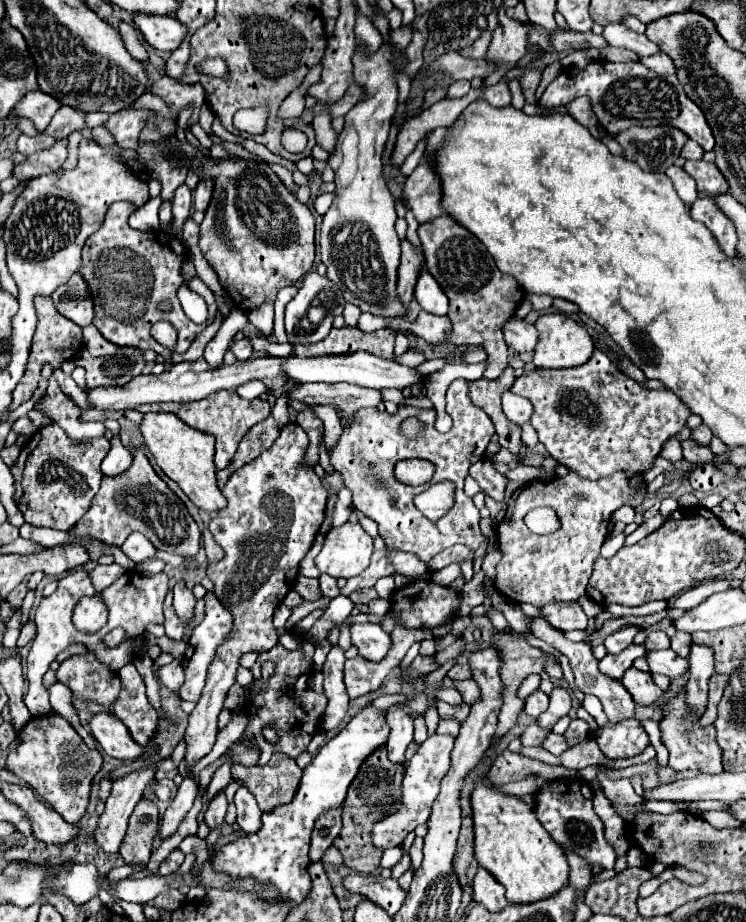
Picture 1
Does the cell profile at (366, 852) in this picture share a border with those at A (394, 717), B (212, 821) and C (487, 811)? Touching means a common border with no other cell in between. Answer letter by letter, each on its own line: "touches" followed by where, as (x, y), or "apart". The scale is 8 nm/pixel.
A: touches (391, 761)
B: apart
C: apart

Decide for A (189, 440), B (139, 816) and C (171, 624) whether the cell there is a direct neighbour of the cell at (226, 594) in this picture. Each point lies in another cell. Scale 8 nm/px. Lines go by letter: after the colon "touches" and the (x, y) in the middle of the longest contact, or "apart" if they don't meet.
A: touches (225, 498)
B: touches (158, 826)
C: apart

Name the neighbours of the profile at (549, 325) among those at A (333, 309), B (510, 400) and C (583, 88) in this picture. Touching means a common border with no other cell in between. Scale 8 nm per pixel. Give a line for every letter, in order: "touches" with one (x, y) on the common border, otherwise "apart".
A: apart
B: apart
C: apart

